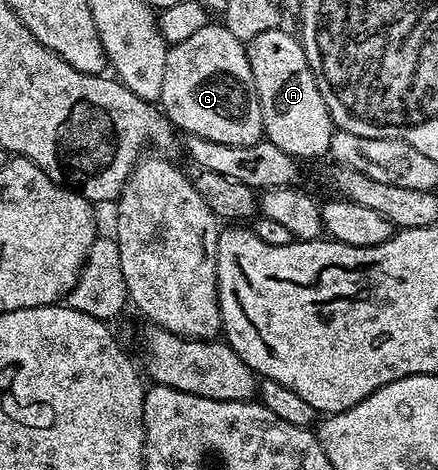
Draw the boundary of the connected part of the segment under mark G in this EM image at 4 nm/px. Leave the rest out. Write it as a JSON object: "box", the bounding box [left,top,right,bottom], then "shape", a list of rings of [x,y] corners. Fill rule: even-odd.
{"box":[158,24,265,146],"shape":[[[209,24],[193,32],[189,40],[168,49],[158,105],[172,127],[184,135],[196,134],[205,140],[217,140],[217,144],[234,146],[257,144],[265,138],[247,47],[222,24]]]}

